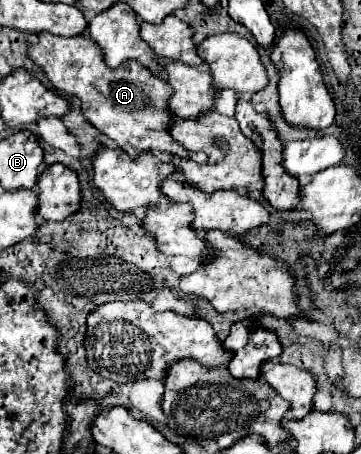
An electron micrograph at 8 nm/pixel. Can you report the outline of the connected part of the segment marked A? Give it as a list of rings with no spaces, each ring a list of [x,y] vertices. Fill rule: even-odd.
[[[38,35],[38,43],[30,43],[30,59],[42,67],[50,83],[66,93],[68,97],[78,97],[82,101],[84,117],[104,135],[114,139],[130,157],[142,151],[160,151],[170,157],[192,159],[196,163],[206,163],[208,155],[192,153],[184,149],[170,135],[170,125],[174,121],[170,113],[168,99],[172,97],[172,87],[162,81],[156,73],[148,71],[136,61],[128,61],[116,69],[108,67],[102,49],[88,37],[58,37],[58,35]]]

